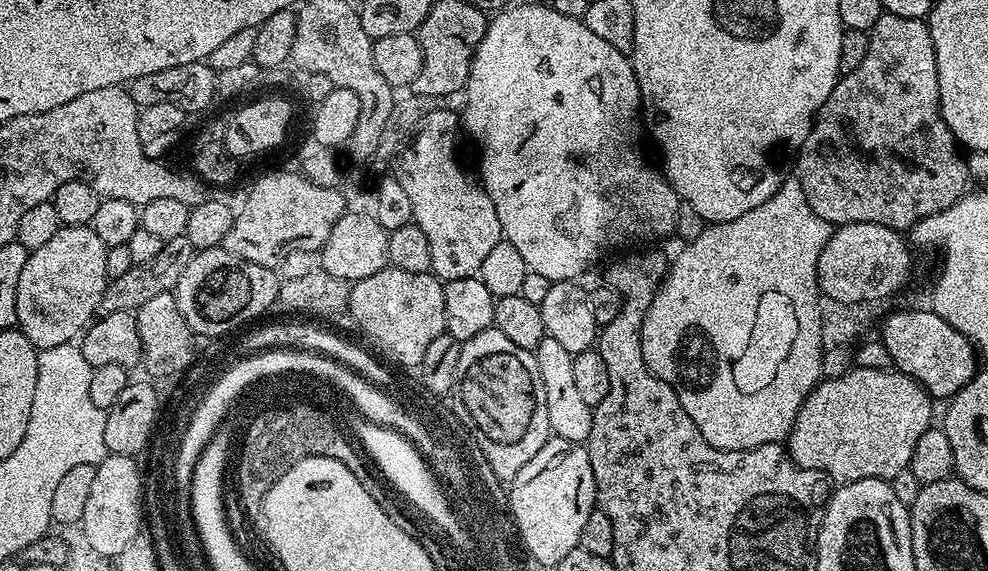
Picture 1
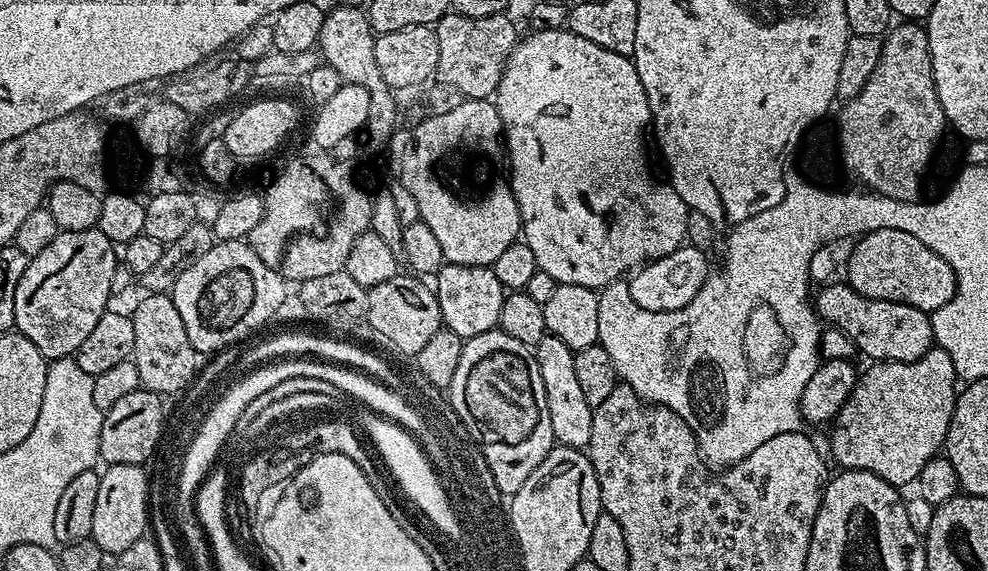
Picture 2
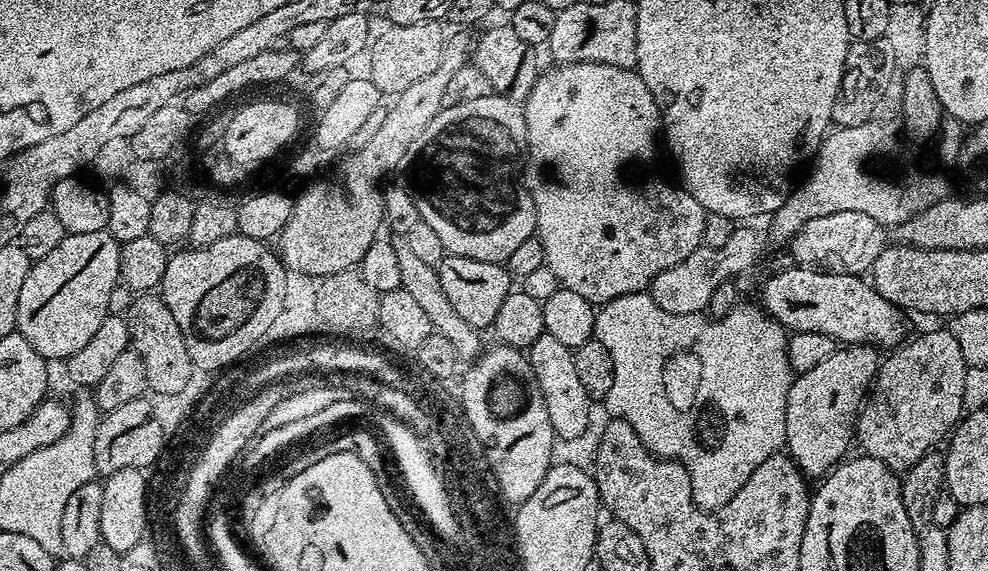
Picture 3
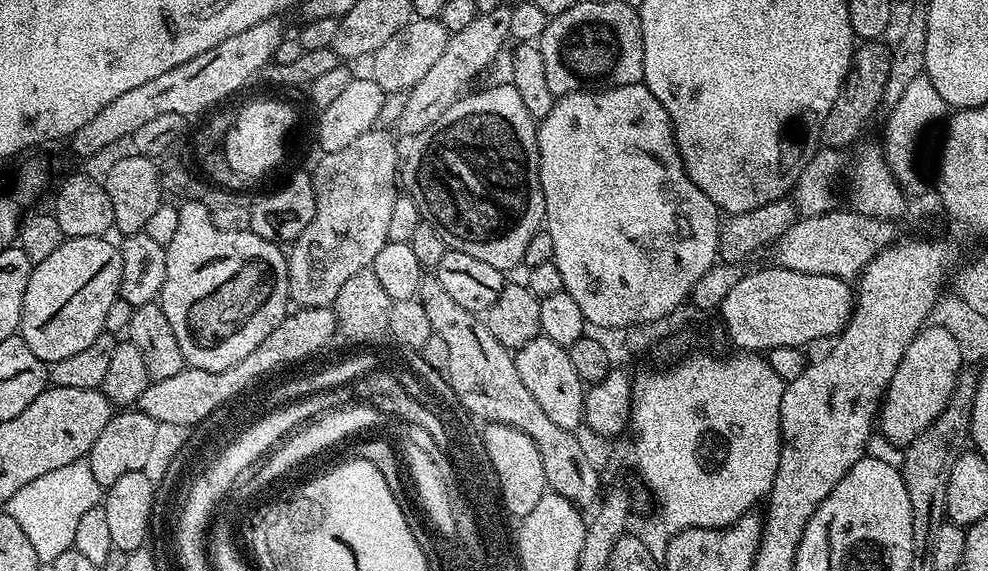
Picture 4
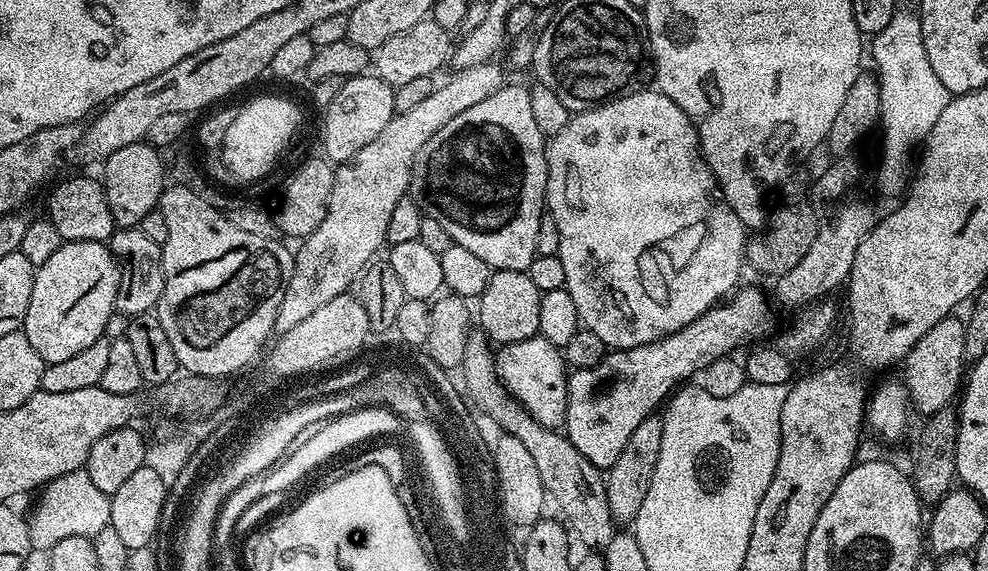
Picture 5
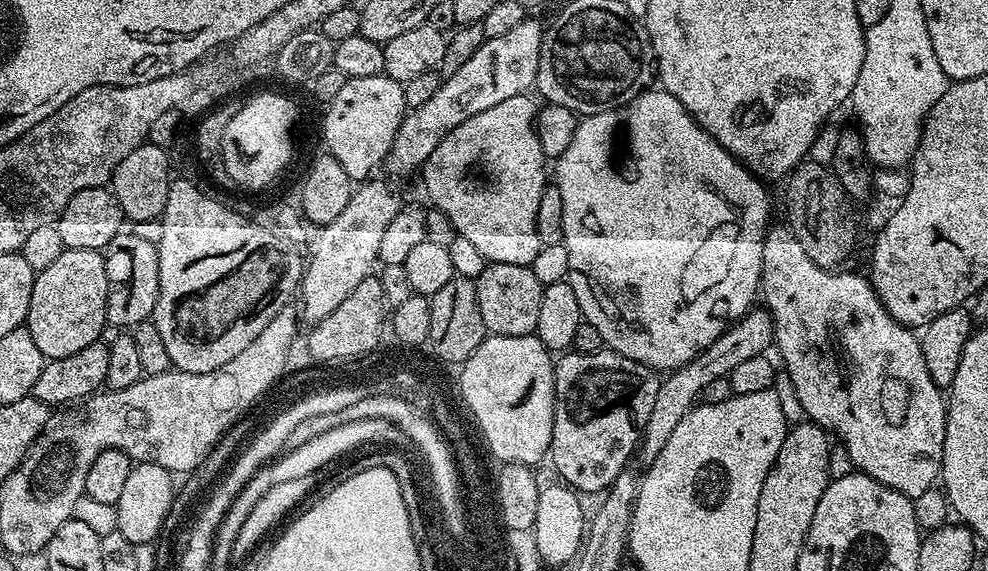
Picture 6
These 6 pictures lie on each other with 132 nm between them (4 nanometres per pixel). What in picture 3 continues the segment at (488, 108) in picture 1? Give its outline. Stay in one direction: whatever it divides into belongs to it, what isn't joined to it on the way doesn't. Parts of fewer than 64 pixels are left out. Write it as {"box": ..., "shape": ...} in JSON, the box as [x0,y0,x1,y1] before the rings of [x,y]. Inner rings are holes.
{"box":[522,62,704,306],"shape":[[[578,62],[577,64],[556,64],[549,72],[544,72],[532,84],[528,97],[522,100],[524,117],[526,118],[526,138],[528,139],[527,167],[536,171],[540,181],[534,184],[534,195],[536,197],[536,231],[535,235],[540,237],[542,250],[544,251],[544,263],[558,274],[563,287],[574,290],[574,294],[582,294],[593,304],[599,306],[624,294],[643,292],[651,285],[658,274],[664,270],[670,270],[672,266],[678,266],[694,250],[701,247],[704,239],[704,207],[695,200],[682,186],[675,183],[667,184],[656,176],[647,176],[644,171],[652,160],[652,143],[658,140],[658,133],[662,128],[660,119],[660,107],[654,102],[654,94],[642,82],[640,73],[631,68],[619,68],[618,66],[606,66],[598,62]]]}

